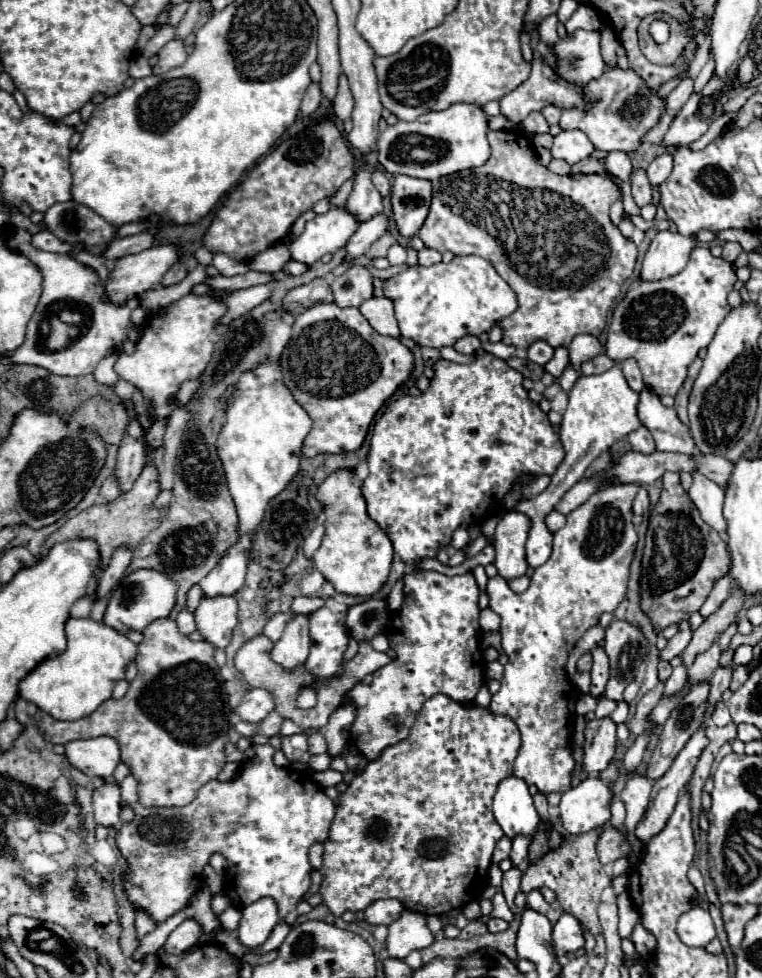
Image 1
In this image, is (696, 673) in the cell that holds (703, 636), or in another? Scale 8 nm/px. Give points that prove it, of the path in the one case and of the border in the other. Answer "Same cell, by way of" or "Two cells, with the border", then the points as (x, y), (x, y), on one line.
Two cells, with the border (687, 669), (690, 668), (691, 663), (694, 663), (698, 654), (703, 654), (703, 651), (709, 650), (712, 644), (717, 642)

